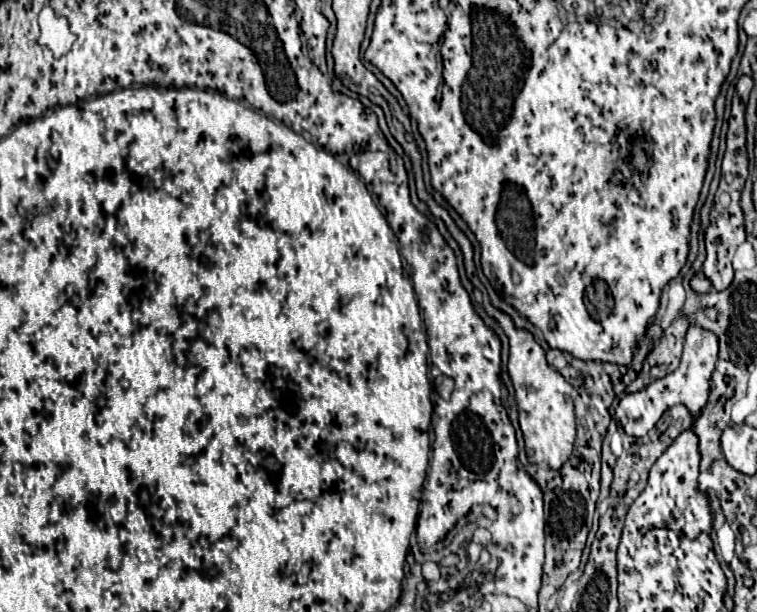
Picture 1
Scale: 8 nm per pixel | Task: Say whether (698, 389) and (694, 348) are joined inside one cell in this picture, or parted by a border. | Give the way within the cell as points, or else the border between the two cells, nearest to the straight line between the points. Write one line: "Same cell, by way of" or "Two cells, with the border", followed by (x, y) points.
Same cell, by way of (696, 389)

